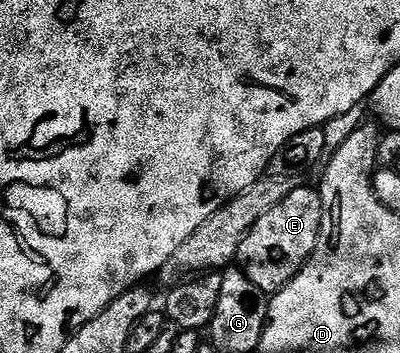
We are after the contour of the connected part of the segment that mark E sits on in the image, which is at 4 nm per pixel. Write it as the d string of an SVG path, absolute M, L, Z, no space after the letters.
M294 186L293 191L287 193L287 197L283 197L283 201L279 201L279 205L267 209L267 213L263 213L263 217L259 217L259 221L255 221L255 225L247 233L247 237L243 237L243 245L239 245L239 253L236 257L242 273L251 277L251 281L255 281L255 285L259 285L259 289L263 289L267 293L281 291L301 272L305 267L305 262L313 256L313 250L319 241L322 221L323 201L320 190L316 186Z

